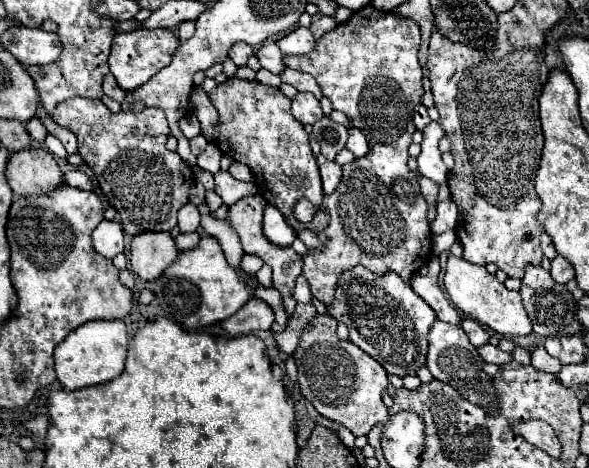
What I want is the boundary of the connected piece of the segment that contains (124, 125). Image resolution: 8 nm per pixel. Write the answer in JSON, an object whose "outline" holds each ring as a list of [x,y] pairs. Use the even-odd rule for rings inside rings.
{"outline":[[[70,98],[54,108],[52,118],[58,126],[76,134],[78,138],[76,154],[80,154],[82,160],[92,168],[104,196],[118,210],[124,232],[128,232],[130,236],[142,232],[160,232],[160,230],[170,232],[176,226],[176,212],[188,202],[188,190],[194,184],[194,172],[176,152],[166,150],[164,144],[170,134],[170,128],[162,110],[144,108],[138,114],[134,112],[112,114],[100,100]]]}

